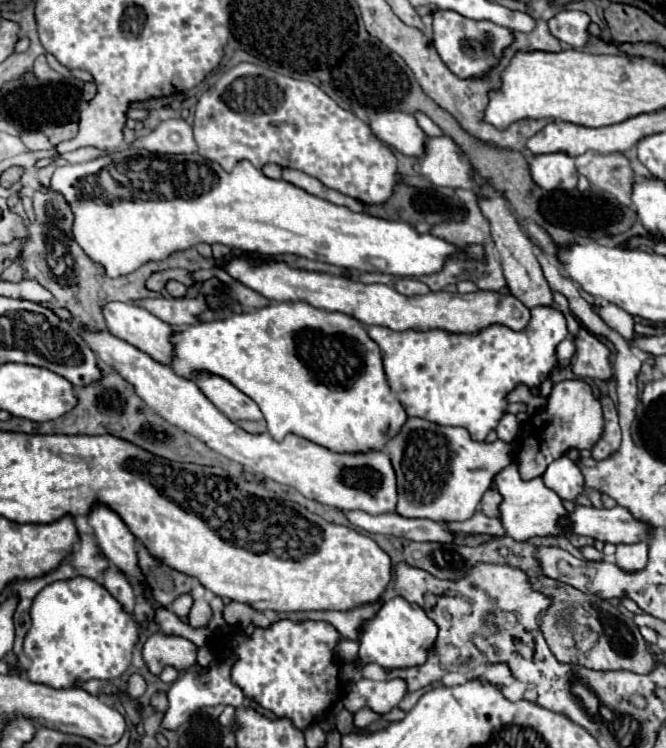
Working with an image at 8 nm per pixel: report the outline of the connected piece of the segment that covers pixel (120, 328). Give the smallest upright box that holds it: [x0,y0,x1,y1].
[103,303,177,365]

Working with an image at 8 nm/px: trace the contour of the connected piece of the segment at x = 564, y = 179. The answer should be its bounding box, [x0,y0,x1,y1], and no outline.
[529,153,577,191]

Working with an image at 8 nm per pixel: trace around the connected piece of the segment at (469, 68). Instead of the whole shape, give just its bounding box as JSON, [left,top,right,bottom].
[433,9,515,79]

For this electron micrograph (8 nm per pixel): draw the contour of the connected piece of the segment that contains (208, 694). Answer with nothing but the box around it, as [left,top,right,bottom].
[161,659,245,731]

